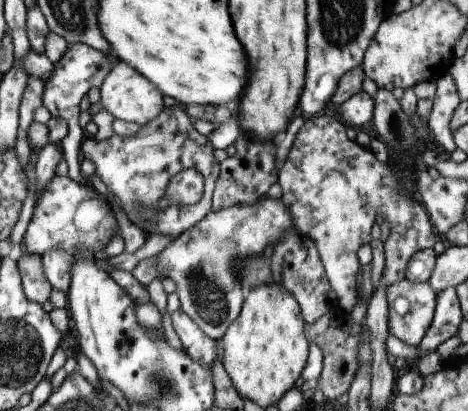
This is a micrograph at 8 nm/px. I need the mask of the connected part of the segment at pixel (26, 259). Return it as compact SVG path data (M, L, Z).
M21 253L16 267L21 291L27 297L27 301L42 304L48 299L52 289L43 275L39 257L40 255L33 255L33 253Z

